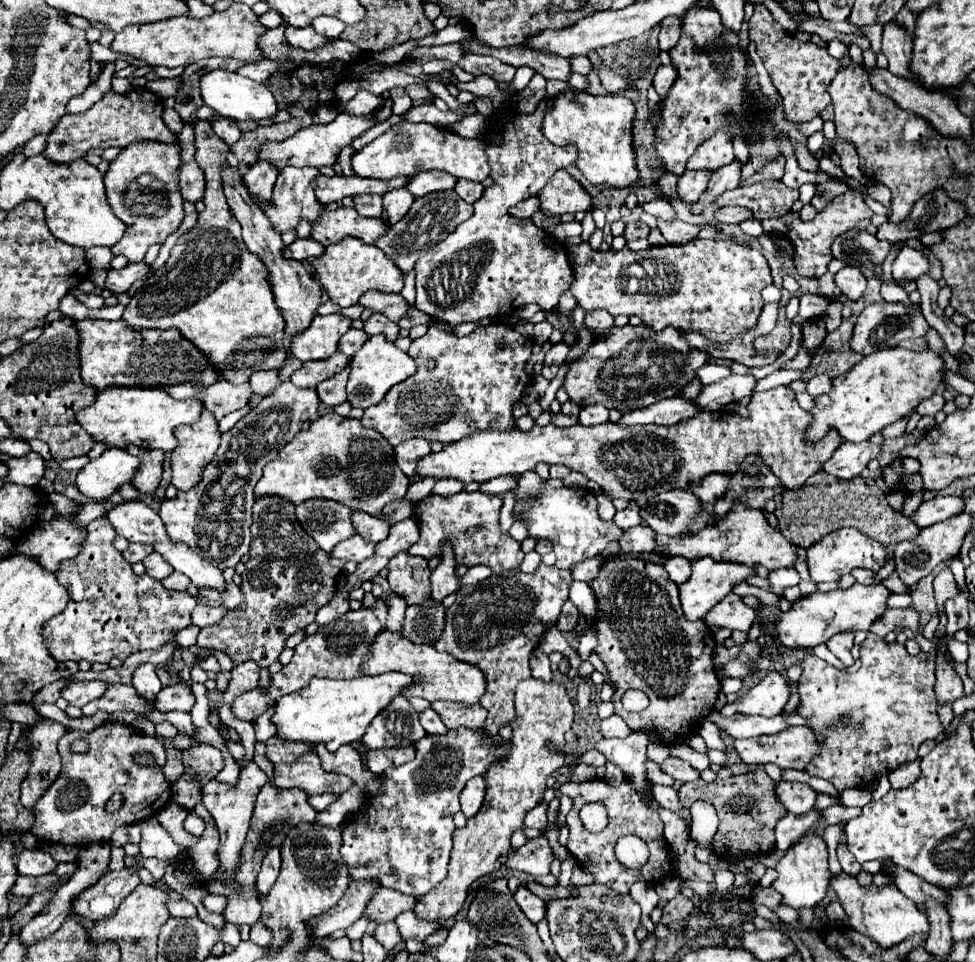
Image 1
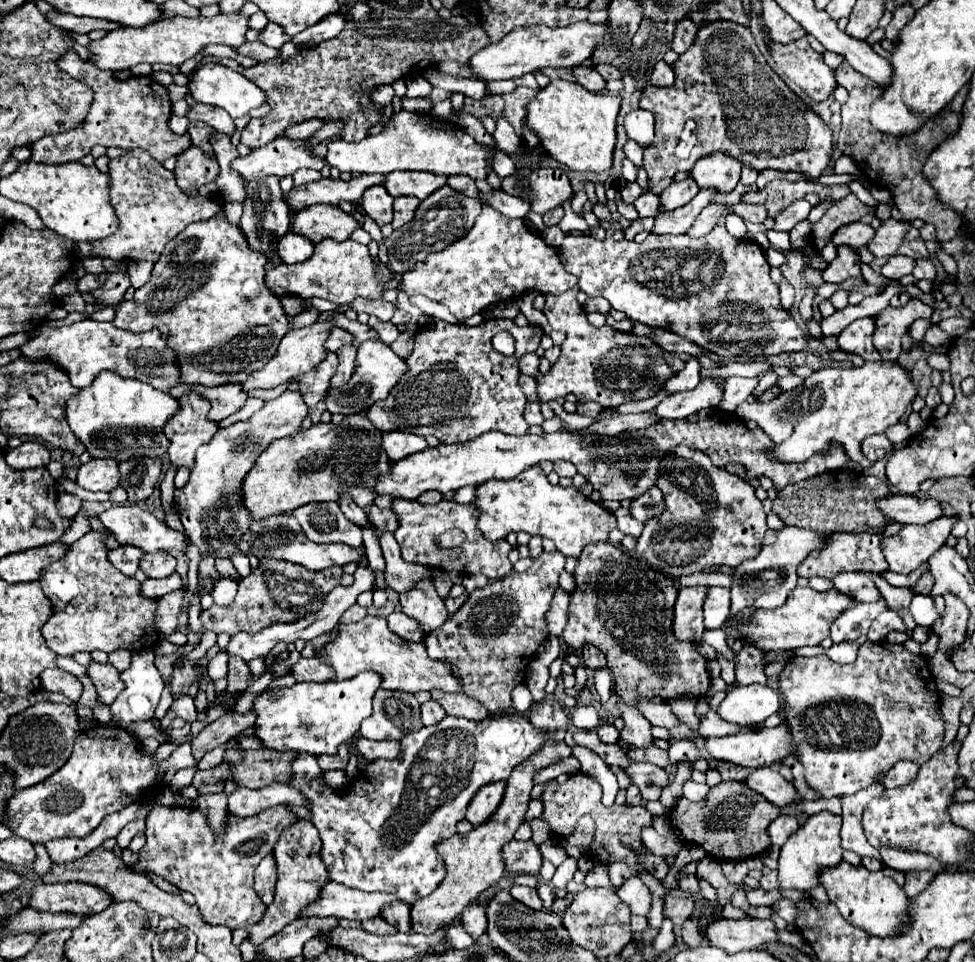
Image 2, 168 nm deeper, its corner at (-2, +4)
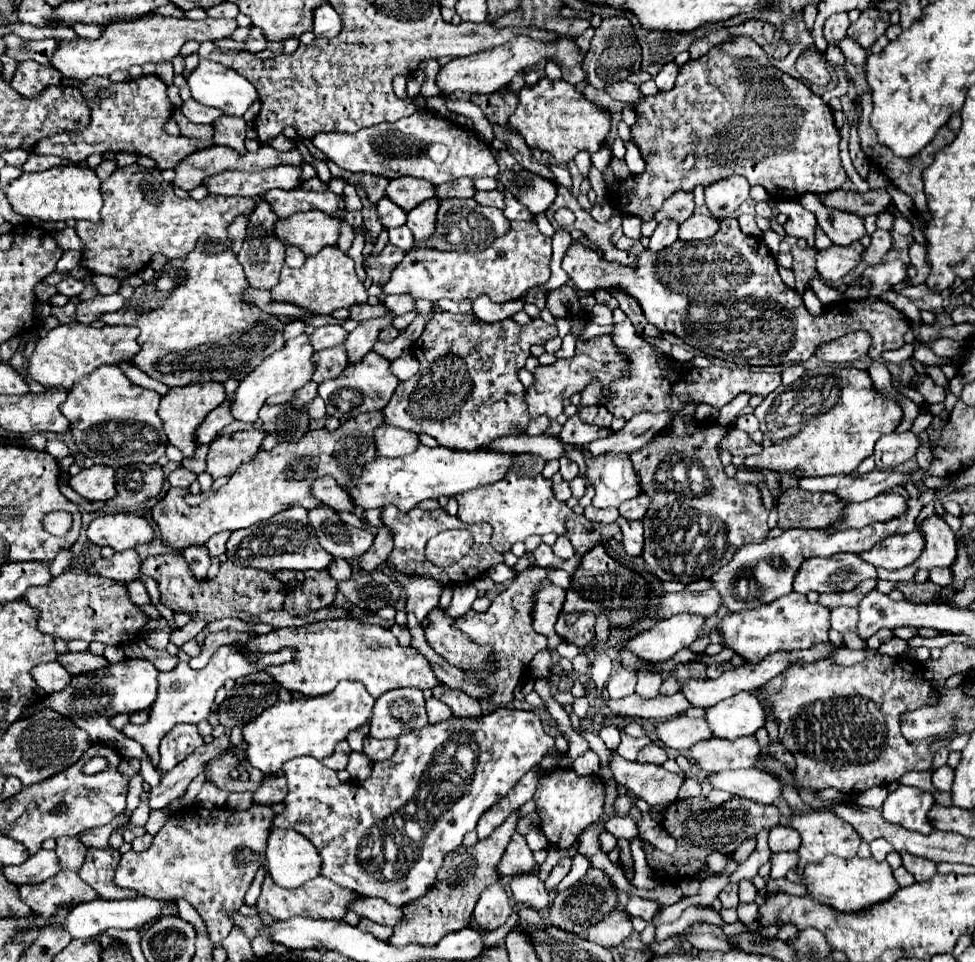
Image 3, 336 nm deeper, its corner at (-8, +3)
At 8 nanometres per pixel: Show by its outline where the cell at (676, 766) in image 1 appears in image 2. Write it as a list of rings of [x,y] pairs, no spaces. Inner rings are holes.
[[[649,745],[649,747],[643,747],[643,749],[633,747],[631,759],[633,759],[633,761],[647,761],[647,763],[665,767],[665,765],[667,765],[667,751],[655,747],[655,745]]]

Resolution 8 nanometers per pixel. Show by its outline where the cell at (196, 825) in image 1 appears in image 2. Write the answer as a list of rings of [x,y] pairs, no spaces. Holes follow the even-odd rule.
[[[155,805],[145,819],[147,843],[139,851],[137,863],[127,869],[139,875],[155,873],[181,891],[193,893],[197,909],[207,925],[249,929],[259,923],[267,909],[253,889],[253,871],[257,863],[273,851],[281,831],[293,825],[295,819],[297,815],[293,815],[285,805],[277,805],[255,817],[227,815],[225,833],[213,835],[209,819],[199,809]]]

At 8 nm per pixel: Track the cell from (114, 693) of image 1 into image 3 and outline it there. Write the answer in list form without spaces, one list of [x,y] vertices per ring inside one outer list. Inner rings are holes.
[[[67,652],[63,656],[57,656],[57,662],[63,664],[65,670],[71,674],[89,674],[109,668],[109,662],[103,656],[95,656],[91,652],[83,652],[83,654]]]

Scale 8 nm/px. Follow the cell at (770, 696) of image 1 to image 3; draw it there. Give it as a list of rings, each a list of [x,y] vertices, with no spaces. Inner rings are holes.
[[[739,692],[709,708],[707,720],[715,738],[735,740],[739,736],[755,734],[765,726],[765,706],[755,692]]]

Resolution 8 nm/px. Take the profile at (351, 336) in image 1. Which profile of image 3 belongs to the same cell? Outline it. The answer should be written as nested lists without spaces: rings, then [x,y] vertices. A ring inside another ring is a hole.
[[[329,324],[329,326],[317,328],[317,330],[311,334],[311,344],[313,344],[313,348],[319,352],[319,350],[323,350],[323,348],[333,348],[333,346],[343,344],[343,342],[347,340],[347,336],[349,336],[349,332],[347,332],[345,328]]]

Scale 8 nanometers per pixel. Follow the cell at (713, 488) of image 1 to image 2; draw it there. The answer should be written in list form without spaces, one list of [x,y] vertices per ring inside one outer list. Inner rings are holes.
[[[675,447],[671,455],[663,457],[655,485],[665,497],[663,515],[645,521],[645,529],[637,539],[637,553],[653,571],[669,579],[679,579],[711,565],[737,567],[743,559],[759,553],[767,523],[763,505],[747,481],[715,467],[709,457],[699,451]]]

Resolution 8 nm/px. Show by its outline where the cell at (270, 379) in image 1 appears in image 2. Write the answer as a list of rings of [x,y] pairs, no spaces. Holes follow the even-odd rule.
[[[317,321],[317,323],[313,323],[309,327],[303,327],[303,329],[291,329],[283,337],[277,353],[261,369],[253,371],[247,377],[247,381],[241,385],[243,391],[273,389],[273,387],[277,387],[281,383],[287,383],[289,379],[295,379],[295,377],[311,371],[313,367],[317,367],[325,359],[325,339],[329,337],[329,329],[331,327],[333,327],[333,323],[329,323],[329,321]]]

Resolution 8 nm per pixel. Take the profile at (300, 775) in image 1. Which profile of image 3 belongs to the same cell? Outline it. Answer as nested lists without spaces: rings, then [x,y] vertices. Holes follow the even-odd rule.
[[[221,754],[207,764],[207,778],[213,780],[221,790],[227,790],[227,792],[255,792],[257,784],[253,784],[251,780],[243,780],[243,776],[231,778],[231,772],[237,770],[241,762],[243,760],[239,760],[237,756]]]

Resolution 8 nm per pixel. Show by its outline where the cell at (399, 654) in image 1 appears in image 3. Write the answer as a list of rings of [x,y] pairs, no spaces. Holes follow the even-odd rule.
[[[339,618],[325,620],[317,624],[307,624],[301,628],[277,628],[253,644],[241,644],[249,652],[275,652],[283,646],[295,646],[297,656],[289,664],[267,668],[267,672],[287,690],[297,690],[305,696],[321,696],[331,692],[339,680],[359,680],[365,684],[367,692],[373,698],[379,698],[383,692],[395,688],[435,688],[441,682],[435,678],[435,672],[429,660],[417,652],[413,646],[401,646],[389,628],[379,624],[363,624],[357,618]]]

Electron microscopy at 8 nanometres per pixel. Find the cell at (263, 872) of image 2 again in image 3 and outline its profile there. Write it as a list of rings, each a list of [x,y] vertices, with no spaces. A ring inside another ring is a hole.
[[[265,874],[263,886],[261,886],[261,896],[255,904],[255,908],[259,912],[269,912],[275,920],[287,920],[293,916],[307,916],[307,918],[315,918],[315,920],[341,920],[347,912],[349,906],[359,900],[361,894],[349,890],[349,888],[341,888],[339,884],[329,882],[325,876],[317,876],[317,880],[309,880],[309,884],[303,884],[301,888],[295,890],[287,890],[277,886],[269,874]]]

